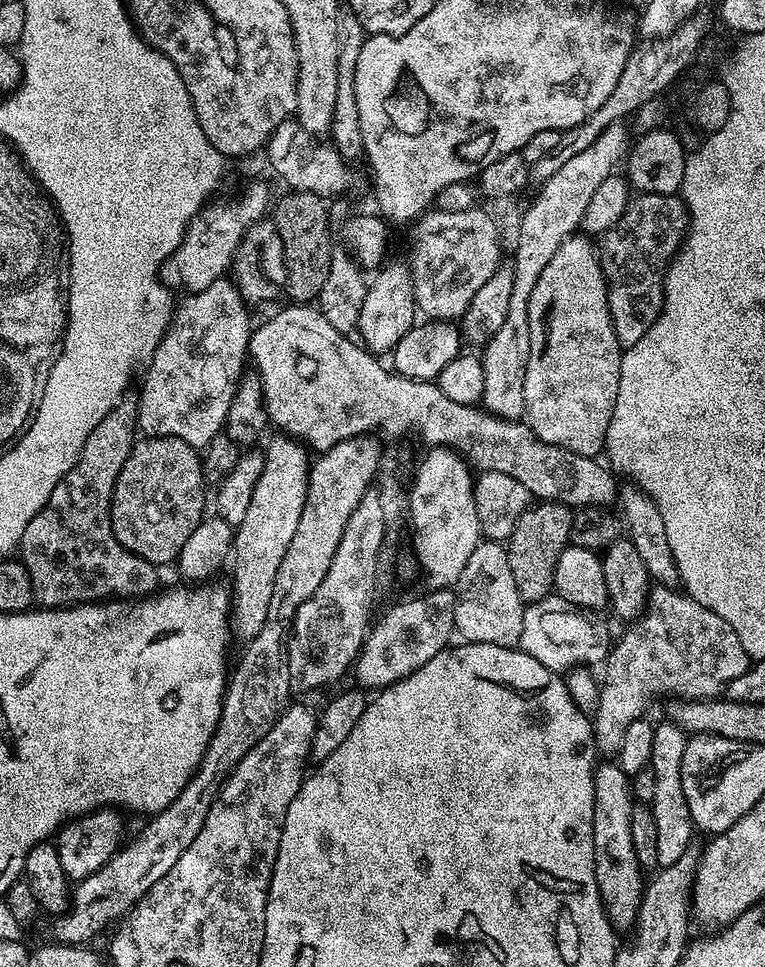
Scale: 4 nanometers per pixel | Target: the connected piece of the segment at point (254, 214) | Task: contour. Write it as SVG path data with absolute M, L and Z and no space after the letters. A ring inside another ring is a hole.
M262 181L248 184L233 200L225 204L209 203L201 208L190 222L184 235L184 241L164 260L160 268L160 281L170 290L181 288L181 293L201 292L210 286L210 282L221 279L233 267L236 251L239 249L247 228L267 217L270 212L268 188Z

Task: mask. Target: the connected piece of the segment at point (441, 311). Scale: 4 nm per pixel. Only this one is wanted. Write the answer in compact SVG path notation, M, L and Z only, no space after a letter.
M477 206L458 214L452 213L451 210L429 210L411 225L412 249L408 252L406 263L408 271L412 273L416 307L423 315L425 312L424 316L429 321L459 321L466 306L470 306L470 298L478 294L479 288L502 263L500 232L496 229L496 220L490 213L483 212L482 208Z

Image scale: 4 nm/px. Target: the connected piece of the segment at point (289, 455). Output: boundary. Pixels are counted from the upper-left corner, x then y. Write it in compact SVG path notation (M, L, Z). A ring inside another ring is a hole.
M276 434L263 453L262 478L258 478L258 486L254 486L246 518L242 518L242 522L234 528L230 628L244 642L256 636L258 630L262 630L262 622L266 622L270 594L274 594L274 578L278 578L278 566L282 566L282 558L286 558L286 549L290 542L294 542L294 530L298 527L303 503L306 502L310 467L309 449L291 436Z

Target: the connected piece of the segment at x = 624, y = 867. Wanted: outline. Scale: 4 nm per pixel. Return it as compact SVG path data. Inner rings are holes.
M616 762L597 763L592 777L594 778L594 866L596 867L600 901L604 903L604 912L608 915L610 923L617 929L628 930L636 923L640 900L644 897L646 887L645 873L634 854L634 842L630 842L630 814L634 803L630 777L620 769L619 763Z

